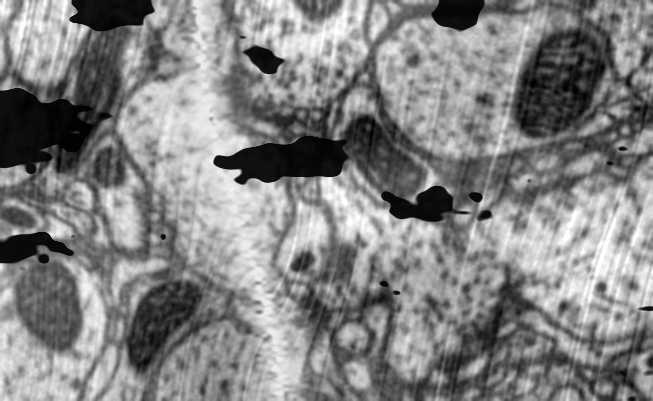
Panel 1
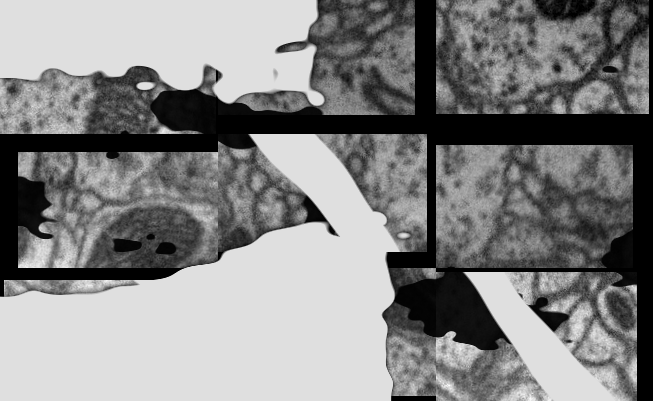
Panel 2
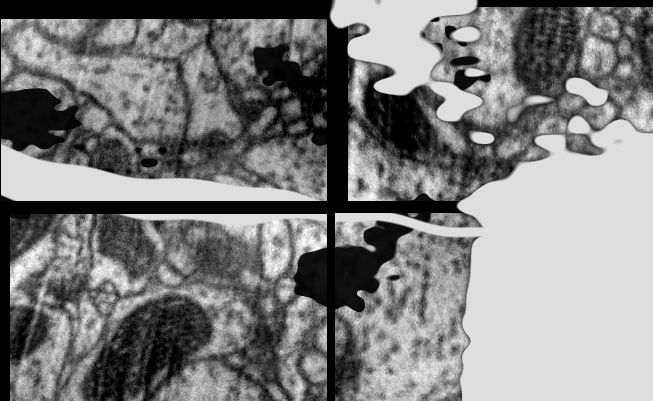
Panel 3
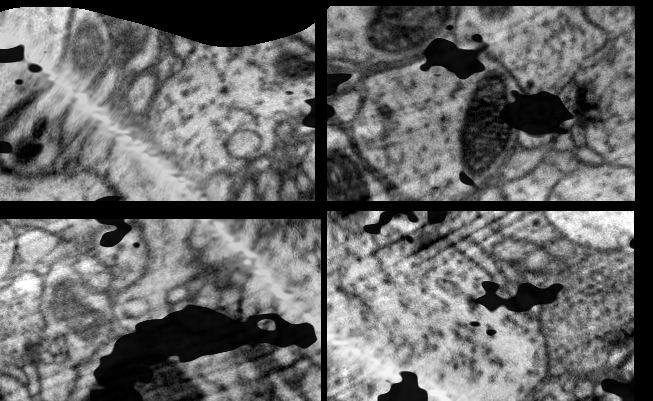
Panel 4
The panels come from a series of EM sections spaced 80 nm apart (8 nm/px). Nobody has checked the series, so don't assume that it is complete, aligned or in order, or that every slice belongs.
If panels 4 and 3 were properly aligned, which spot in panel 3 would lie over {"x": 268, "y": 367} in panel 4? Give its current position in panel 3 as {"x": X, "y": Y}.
{"x": 276, "y": 313}

